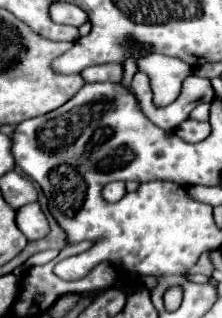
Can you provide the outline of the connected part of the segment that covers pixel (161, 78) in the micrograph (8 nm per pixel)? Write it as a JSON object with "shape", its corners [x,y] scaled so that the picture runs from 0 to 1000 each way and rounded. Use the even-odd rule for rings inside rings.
{"shape":[[[676,170],[622,189],[622,220],[676,239],[694,321],[712,333],[748,333],[784,321],[811,296],[829,245],[865,233],[856,201],[820,195],[811,182],[775,182],[739,170]],[[703,302],[721,302],[721,314],[703,314]]]}

